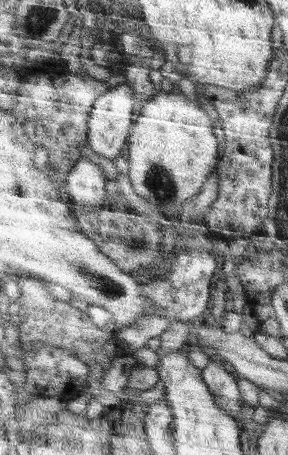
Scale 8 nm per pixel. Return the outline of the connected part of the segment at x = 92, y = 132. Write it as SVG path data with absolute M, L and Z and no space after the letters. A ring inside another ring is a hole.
M129 81L111 89L99 99L94 111L92 111L88 135L89 146L94 152L112 161L116 157L127 155L129 140L135 127L134 109L136 109L136 102L135 89Z

